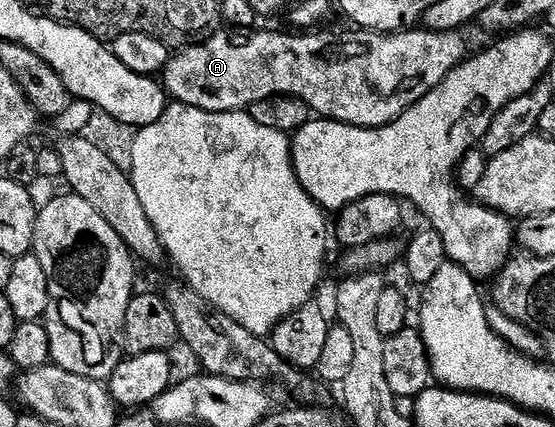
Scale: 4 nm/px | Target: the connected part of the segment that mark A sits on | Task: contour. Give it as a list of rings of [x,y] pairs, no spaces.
[[[218,29],[212,35],[190,46],[180,48],[176,53],[170,54],[169,61],[163,70],[163,86],[168,98],[188,107],[203,109],[204,111],[245,111],[253,103],[264,99],[269,100],[278,96],[293,96],[296,99],[302,99],[308,105],[310,112],[327,119],[333,119],[336,123],[351,123],[355,127],[386,127],[388,123],[395,122],[408,107],[415,106],[423,97],[427,97],[427,93],[431,93],[431,89],[438,87],[460,63],[465,62],[470,54],[469,43],[464,39],[464,34],[461,31],[426,31],[424,29],[406,29],[404,31],[366,31],[364,29],[323,31],[325,29],[317,29],[312,33],[284,35],[281,31],[261,30]]]

